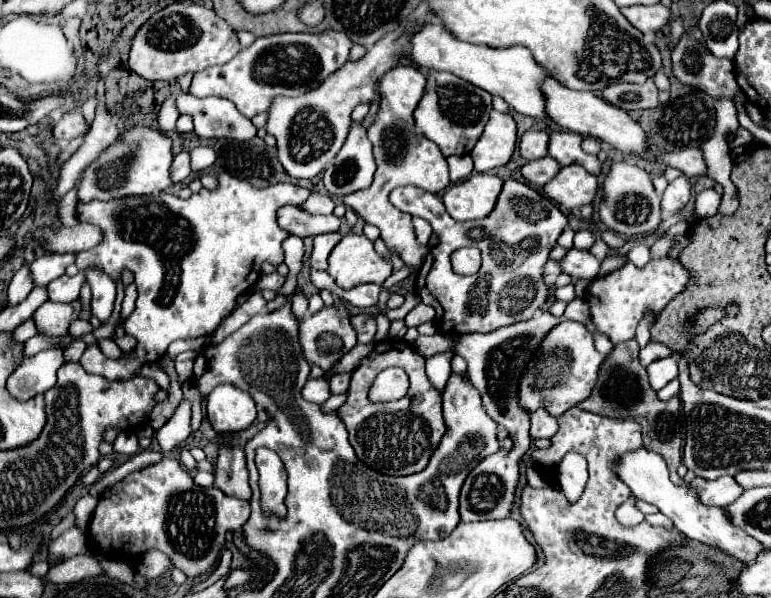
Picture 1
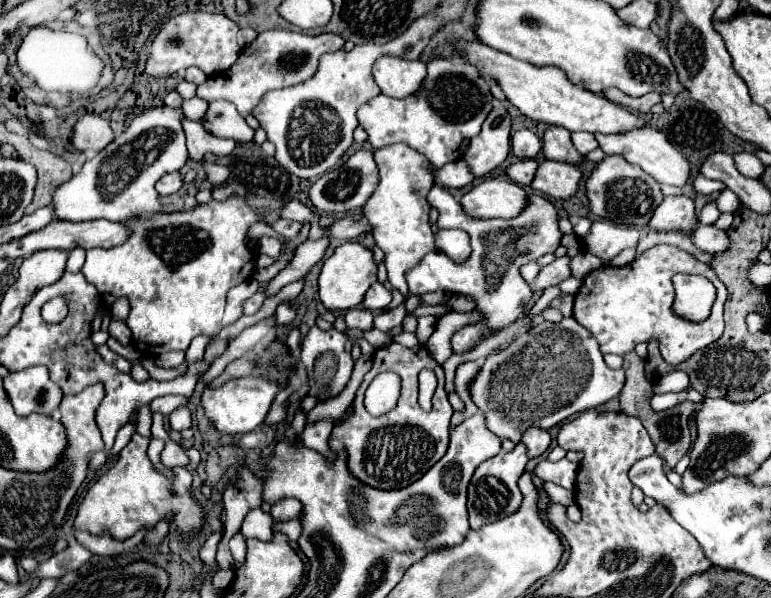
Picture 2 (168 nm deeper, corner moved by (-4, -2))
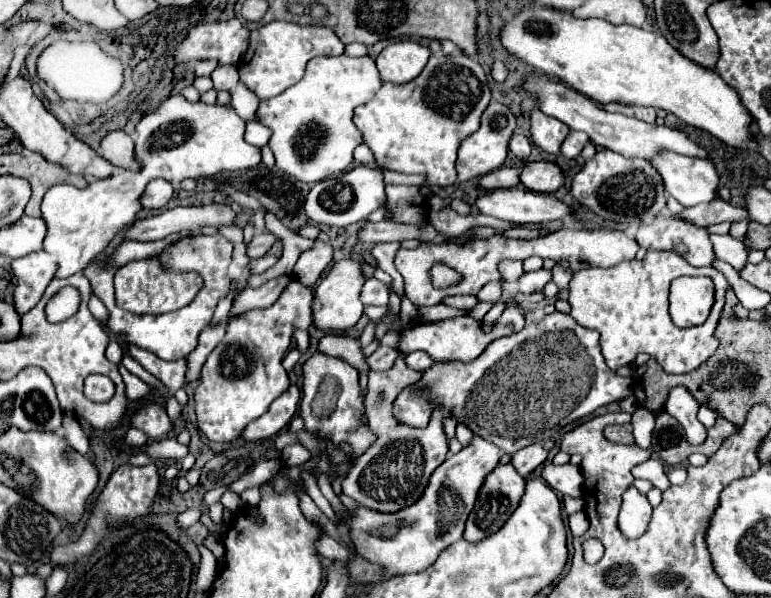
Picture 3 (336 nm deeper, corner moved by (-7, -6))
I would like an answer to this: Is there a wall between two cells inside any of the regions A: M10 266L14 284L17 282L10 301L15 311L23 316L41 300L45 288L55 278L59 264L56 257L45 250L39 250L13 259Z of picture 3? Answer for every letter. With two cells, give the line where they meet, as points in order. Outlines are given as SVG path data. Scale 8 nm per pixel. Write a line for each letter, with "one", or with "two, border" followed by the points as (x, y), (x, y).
A: one

